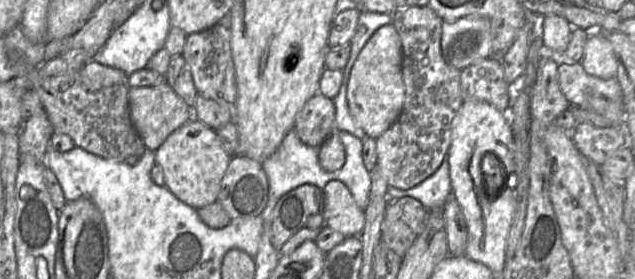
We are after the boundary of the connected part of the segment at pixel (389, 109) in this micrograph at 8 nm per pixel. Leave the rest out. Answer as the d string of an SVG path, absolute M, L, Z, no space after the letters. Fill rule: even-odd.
M392 23L375 31L352 67L347 85L347 104L355 123L368 137L379 137L402 111L405 100L402 62L401 39Z

